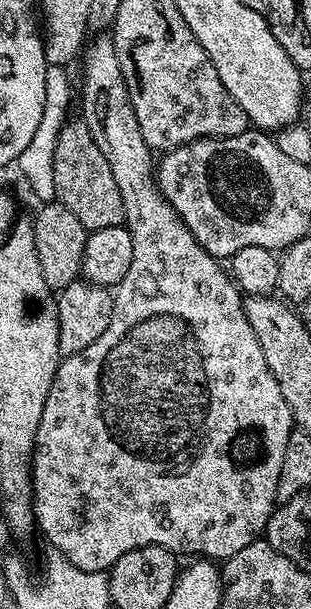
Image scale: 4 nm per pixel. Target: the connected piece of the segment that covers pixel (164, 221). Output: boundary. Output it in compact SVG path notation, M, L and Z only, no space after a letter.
M108 33L98 34L90 41L87 46L85 58L85 80L81 86L81 114L80 117L87 124L95 144L99 144L99 152L103 152L103 157L107 159L107 164L111 164L111 172L115 176L115 184L119 184L119 196L123 196L123 212L125 213L125 226L131 232L131 268L127 268L127 276L118 282L112 291L113 311L111 312L111 324L107 324L107 332L91 344L91 348L83 348L83 352L71 354L62 357L57 364L55 380L51 384L51 392L47 392L47 404L43 404L43 417L39 420L39 432L35 432L35 444L33 445L33 516L36 529L41 529L41 534L46 538L48 545L57 549L77 568L85 572L108 571L110 566L123 556L123 552L131 552L135 548L144 546L162 546L173 551L178 556L184 554L193 554L189 556L200 556L205 560L224 560L235 556L235 552L243 552L247 544L258 541L265 533L265 525L269 517L273 515L275 503L277 502L277 485L279 484L279 468L283 468L283 452L287 448L289 433L295 429L293 413L291 408L287 408L287 400L283 400L283 392L279 392L279 384L275 384L275 376L271 376L271 368L267 368L267 360L263 360L263 348L259 348L259 339L255 337L255 331L251 324L247 324L247 312L243 295L237 288L237 283L227 273L226 267L218 259L211 257L208 252L202 248L195 236L183 224L181 217L174 212L171 204L165 201L161 195L161 189L157 187L155 177L155 154L149 149L147 140L143 140L143 132L139 132L139 120L135 120L135 108L131 108L131 96L127 92L127 84L123 80L123 68L119 68L119 56L115 56L115 44Z

